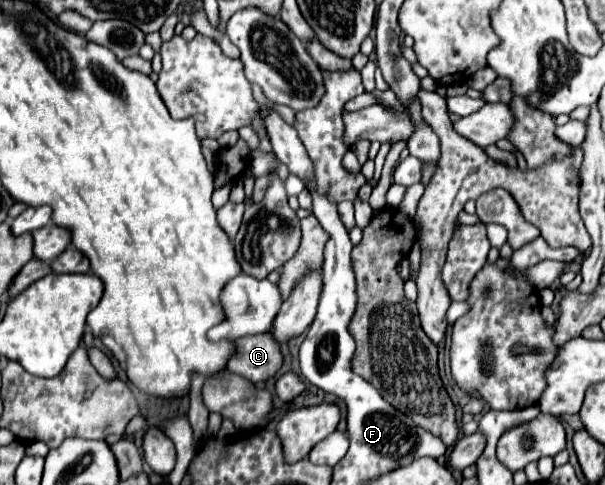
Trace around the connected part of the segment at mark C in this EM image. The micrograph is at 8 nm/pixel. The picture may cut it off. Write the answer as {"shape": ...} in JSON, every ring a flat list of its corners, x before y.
{"shape":[[270,333,246,335,236,339,238,353,230,359,228,371,246,377,252,383,266,381,282,367,280,343]]}

